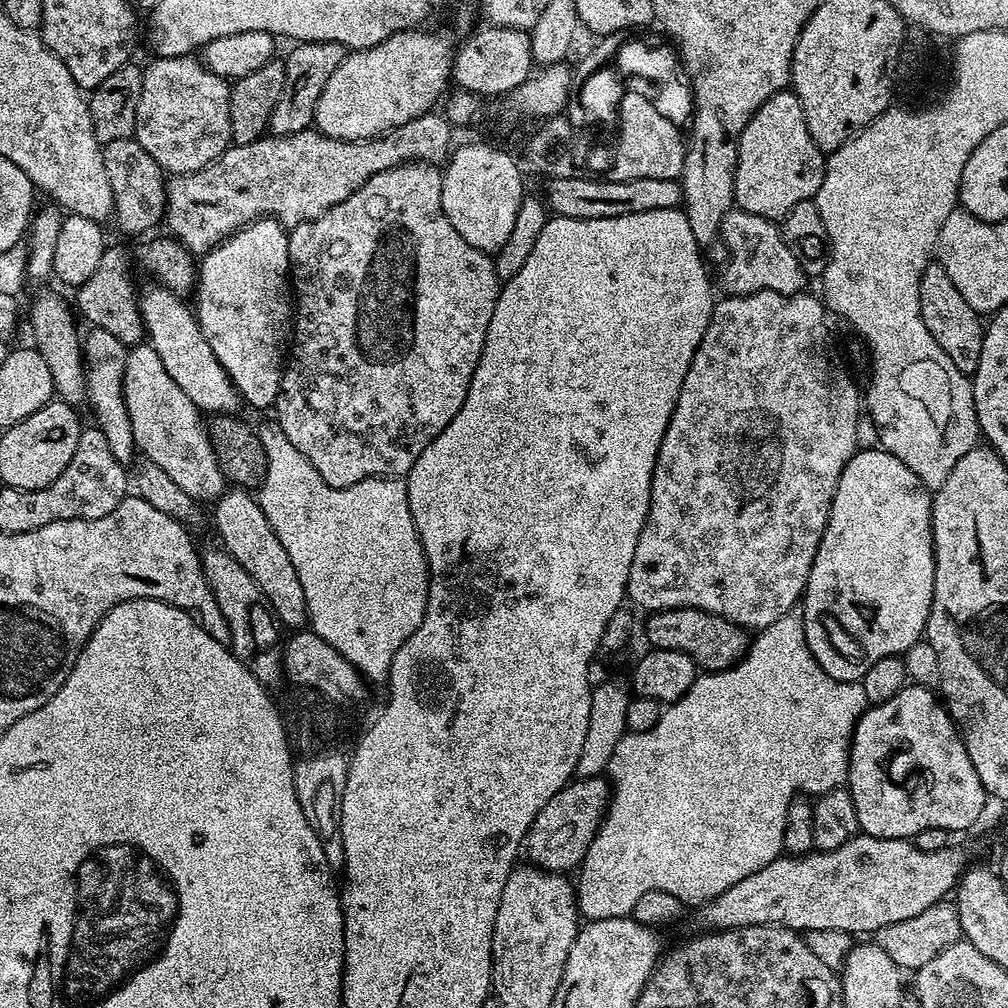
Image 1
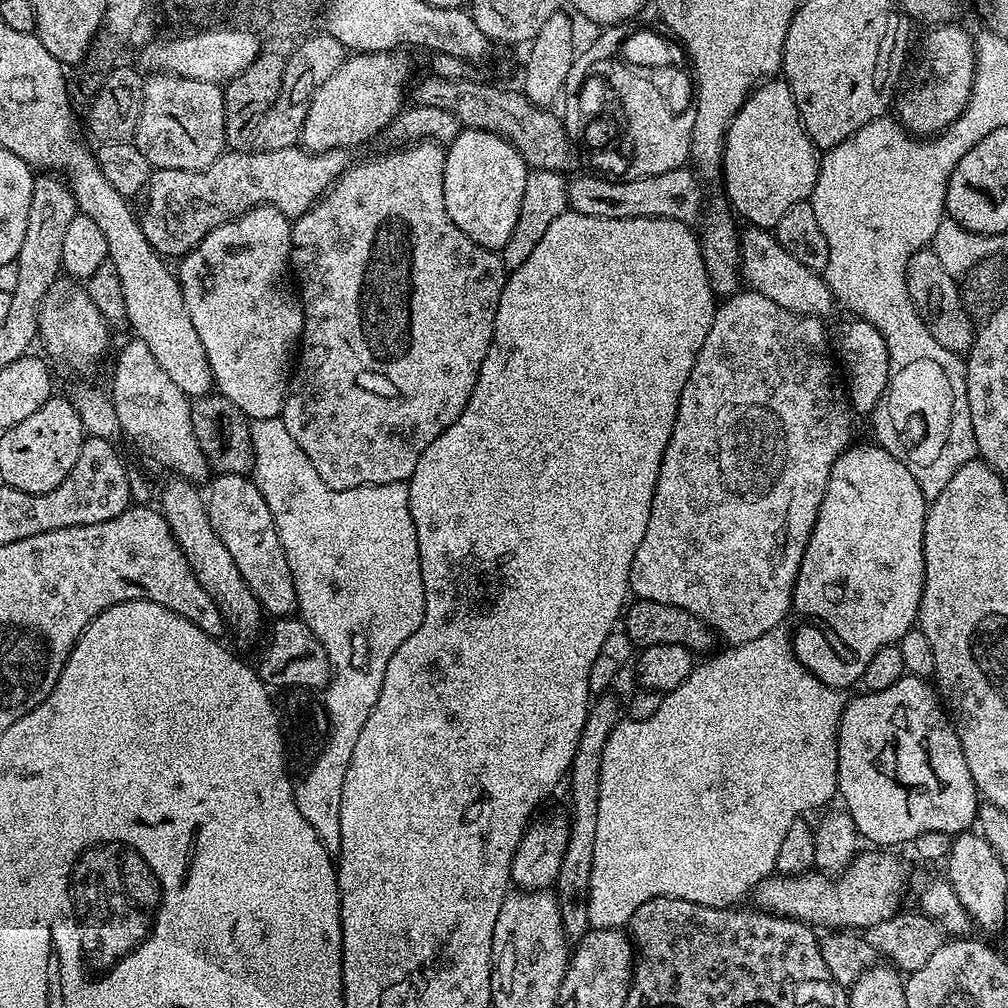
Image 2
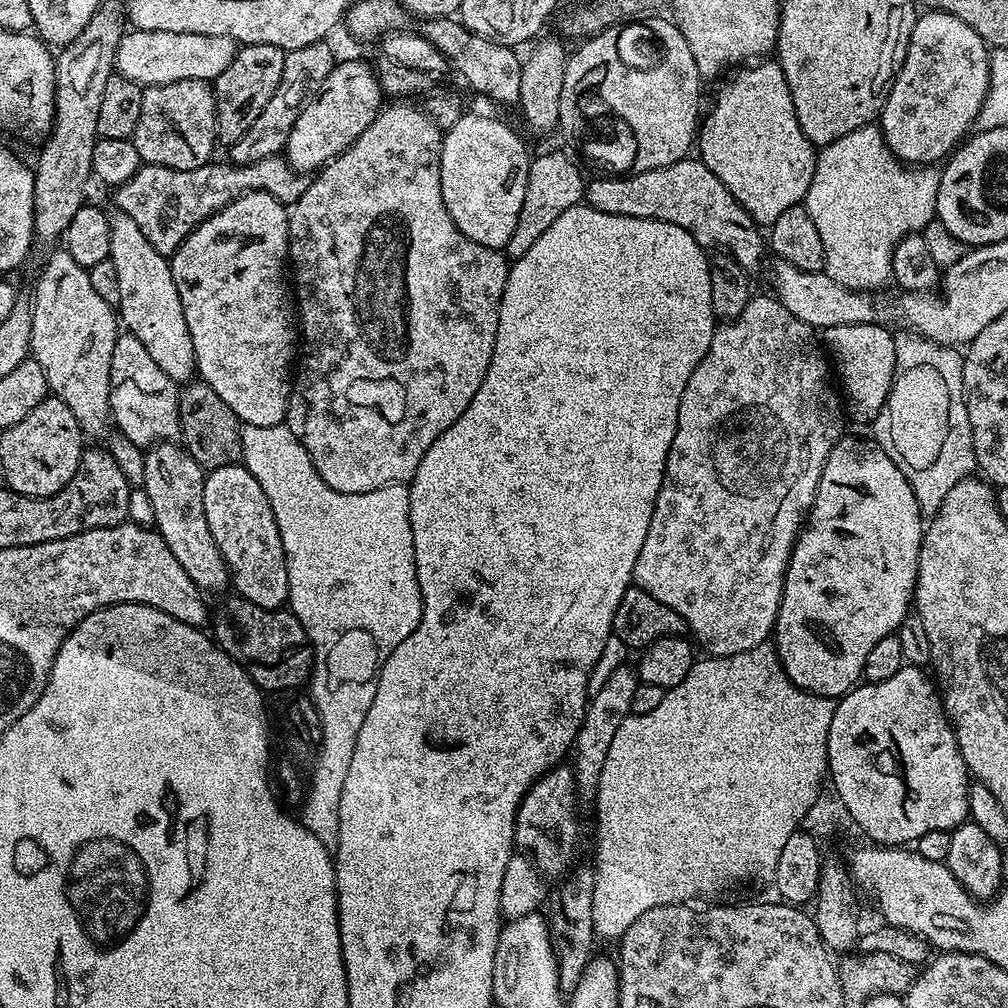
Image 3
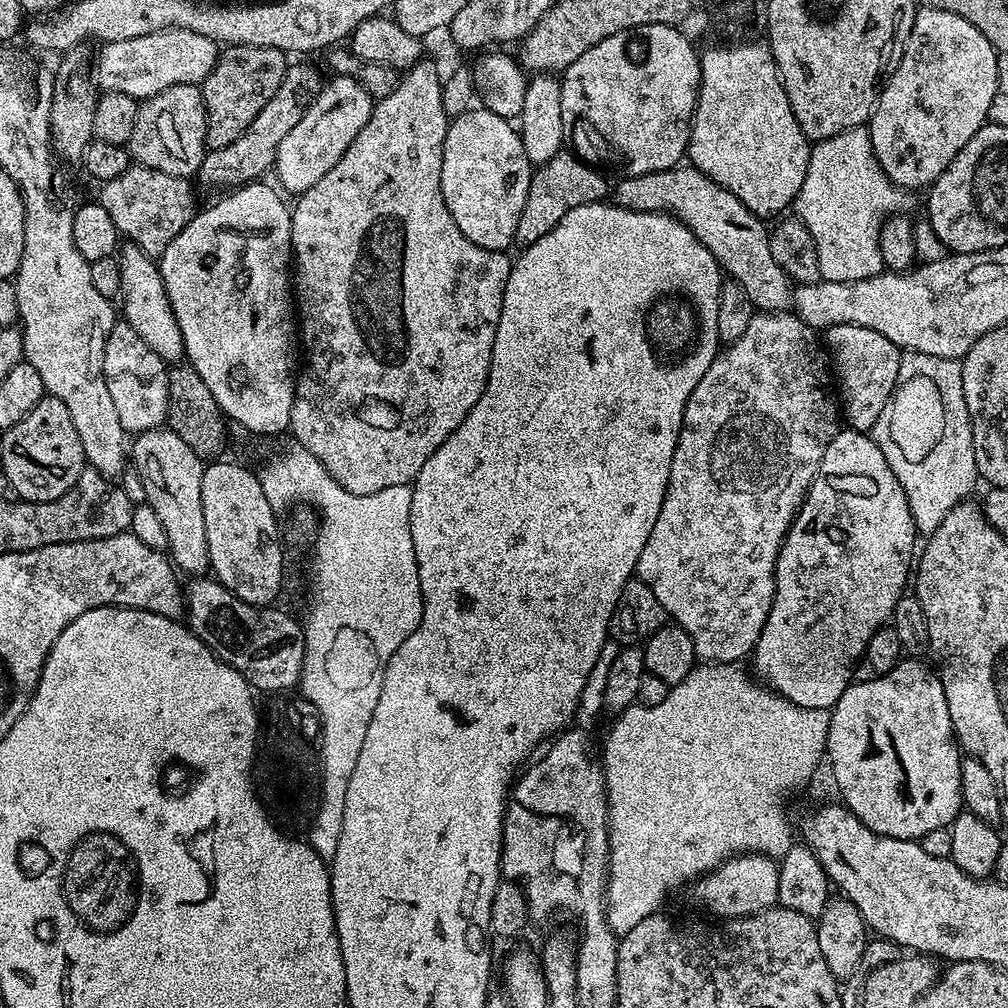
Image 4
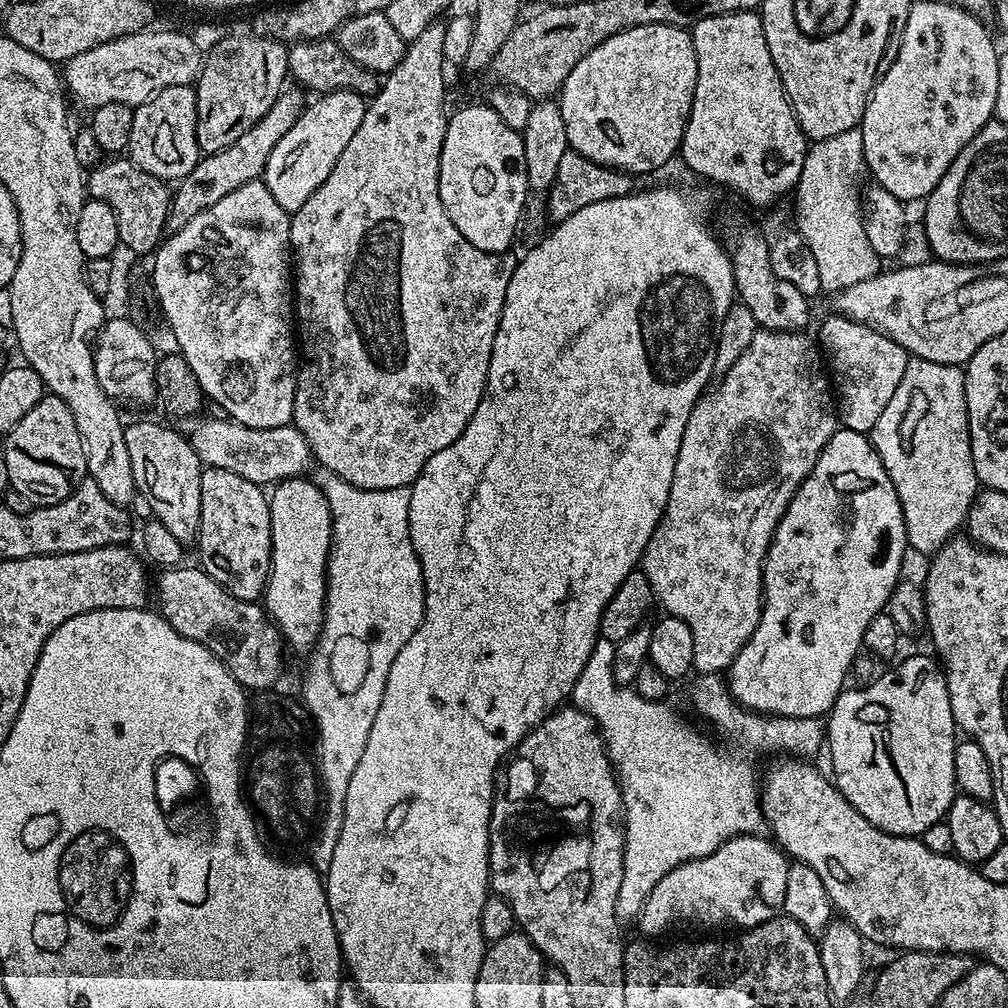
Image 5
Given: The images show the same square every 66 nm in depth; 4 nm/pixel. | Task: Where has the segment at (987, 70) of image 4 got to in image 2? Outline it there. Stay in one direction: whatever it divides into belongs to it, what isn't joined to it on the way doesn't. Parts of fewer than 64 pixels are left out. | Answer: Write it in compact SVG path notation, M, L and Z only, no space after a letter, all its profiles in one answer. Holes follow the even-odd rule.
M949 22L929 27L925 31L928 33L921 38L920 49L916 52L920 61L912 68L908 89L905 92L903 89L895 101L894 112L899 123L917 138L931 138L943 132L962 114L972 93L976 45L973 33L968 33L958 25L959 23Z

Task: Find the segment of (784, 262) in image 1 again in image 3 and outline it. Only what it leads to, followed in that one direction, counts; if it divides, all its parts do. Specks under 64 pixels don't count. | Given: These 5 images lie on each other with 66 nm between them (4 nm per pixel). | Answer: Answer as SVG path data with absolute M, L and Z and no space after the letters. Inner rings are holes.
M777 259L775 263L776 277L772 280L773 286L776 287L775 299L779 300L782 306L786 306L786 310L790 310L790 314L794 314L794 318L806 322L813 330L823 330L843 324L875 325L872 323L875 322L880 308L872 301L874 298L872 292L856 292L853 288L842 286L838 282L834 282L834 278L830 278L825 271L798 270L798 266L782 259Z

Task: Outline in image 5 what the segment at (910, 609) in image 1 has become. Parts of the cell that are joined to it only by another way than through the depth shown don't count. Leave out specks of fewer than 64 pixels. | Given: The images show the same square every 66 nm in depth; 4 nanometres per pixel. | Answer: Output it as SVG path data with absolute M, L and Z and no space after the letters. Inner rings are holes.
M841 427L826 442L822 454L818 454L818 462L814 462L814 470L798 486L794 498L786 506L782 518L778 522L776 532L772 536L772 545L764 559L764 609L760 612L760 621L754 634L742 646L742 650L726 672L726 683L732 694L732 699L742 708L750 712L758 712L769 716L789 716L790 718L824 718L831 712L834 702L845 691L844 679L856 660L856 655L864 648L866 626L874 622L878 613L885 611L891 592L897 581L901 579L900 571L904 568L904 552L909 551L906 538L906 522L902 518L900 499L894 490L894 482L890 482L890 474L886 474L886 466L882 466L882 458L876 453L876 448L865 433L855 432Z

